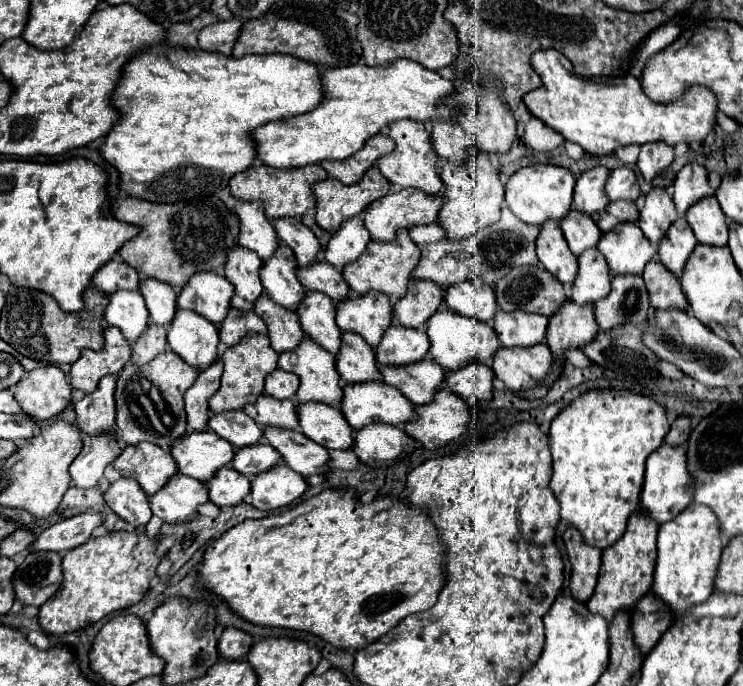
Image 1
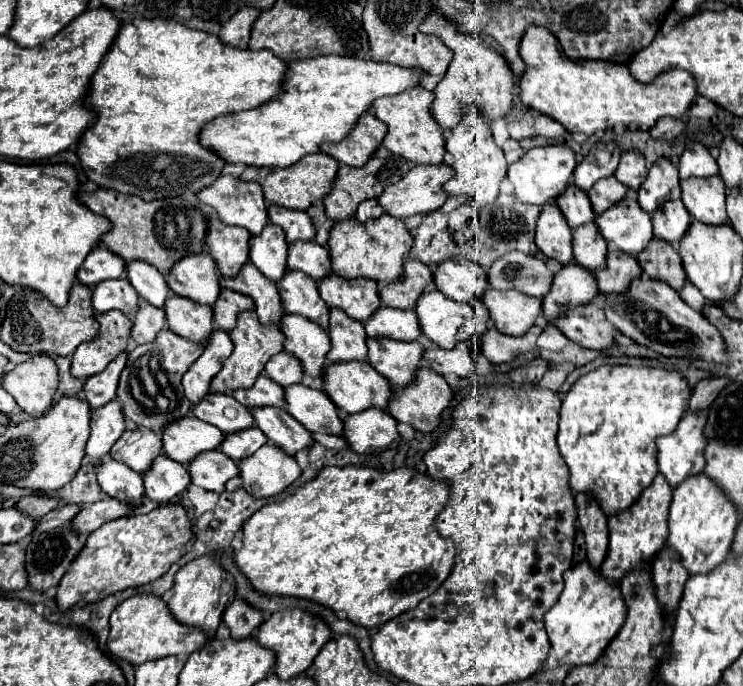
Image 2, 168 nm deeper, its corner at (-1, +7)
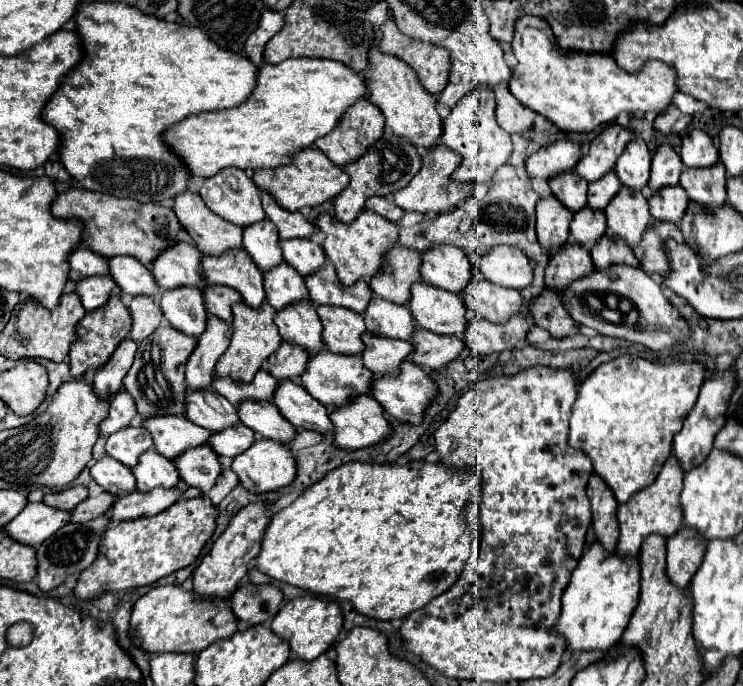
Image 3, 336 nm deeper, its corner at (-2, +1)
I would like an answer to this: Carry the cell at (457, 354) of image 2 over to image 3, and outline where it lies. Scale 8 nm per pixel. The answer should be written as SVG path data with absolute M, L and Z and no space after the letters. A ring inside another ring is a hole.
M415 329L411 339L415 351L411 353L411 361L427 371L439 371L455 361L463 349L463 341L447 335L435 335L431 331Z

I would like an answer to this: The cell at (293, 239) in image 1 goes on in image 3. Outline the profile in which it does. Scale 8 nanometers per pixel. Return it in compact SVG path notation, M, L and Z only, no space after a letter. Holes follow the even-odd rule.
M263 193L261 199L263 199L263 209L267 213L267 219L275 223L281 239L295 239L295 237L305 239L305 237L309 237L313 233L315 227L299 211L291 213L291 211L279 209L277 203L267 193Z

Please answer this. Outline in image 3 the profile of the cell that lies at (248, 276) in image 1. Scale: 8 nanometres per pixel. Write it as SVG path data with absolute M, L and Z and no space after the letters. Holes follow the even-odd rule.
M185 191L183 195L177 195L173 209L179 223L183 223L185 231L205 255L223 255L231 249L243 247L243 227L209 211L197 193Z

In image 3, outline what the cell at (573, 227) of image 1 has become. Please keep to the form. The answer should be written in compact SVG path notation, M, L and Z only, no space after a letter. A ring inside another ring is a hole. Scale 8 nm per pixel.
M573 173L567 175L557 175L555 179L549 181L549 187L553 191L553 195L571 211L577 213L579 209L583 209L587 205L587 183L583 179L579 179Z

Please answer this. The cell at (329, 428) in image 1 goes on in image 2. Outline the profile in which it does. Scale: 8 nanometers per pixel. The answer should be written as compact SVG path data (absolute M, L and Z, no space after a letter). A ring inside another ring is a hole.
M296 383L284 387L284 399L288 405L288 413L310 433L318 431L342 435L342 419L338 417L336 405L324 391Z

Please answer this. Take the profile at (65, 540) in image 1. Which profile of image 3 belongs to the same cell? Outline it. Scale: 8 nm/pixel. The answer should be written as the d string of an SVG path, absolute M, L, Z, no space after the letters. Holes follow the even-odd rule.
M157 487L155 491L149 493L141 493L141 491L133 491L131 495L123 495L119 499L115 499L115 503L109 509L111 515L111 523L119 523L119 521L129 521L129 519L139 519L139 517L151 517L155 513L161 513L163 509L171 507L181 495L181 489L163 489Z

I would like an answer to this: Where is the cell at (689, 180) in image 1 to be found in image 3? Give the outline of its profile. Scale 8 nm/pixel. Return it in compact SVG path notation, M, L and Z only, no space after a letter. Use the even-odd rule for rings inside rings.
M693 129L683 137L681 159L685 167L711 167L719 161L719 151L705 131Z

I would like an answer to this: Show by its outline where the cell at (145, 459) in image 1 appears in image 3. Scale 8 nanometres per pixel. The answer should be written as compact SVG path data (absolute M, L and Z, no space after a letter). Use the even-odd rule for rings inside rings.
M127 427L111 435L105 443L105 449L109 457L133 469L135 463L139 461L139 455L153 449L153 439L145 427Z

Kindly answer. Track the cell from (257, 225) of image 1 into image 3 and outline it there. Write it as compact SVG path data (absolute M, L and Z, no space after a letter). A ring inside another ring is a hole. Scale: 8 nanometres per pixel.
M229 167L229 169L223 169L219 171L215 177L209 177L205 179L201 191L199 191L201 199L205 201L205 205L217 213L219 217L227 219L229 223L235 223L239 227L249 227L249 225L255 225L259 221L263 221L265 217L265 211L261 207L261 195L259 195L259 189L255 187L255 183L245 175L245 171L241 169L235 169L235 167Z

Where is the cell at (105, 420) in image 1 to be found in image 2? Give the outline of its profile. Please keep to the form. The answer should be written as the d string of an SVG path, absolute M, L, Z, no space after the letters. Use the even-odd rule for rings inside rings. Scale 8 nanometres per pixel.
M126 351L120 353L102 373L86 379L84 399L90 403L92 409L102 407L116 397L116 385L118 385L118 377L126 365L126 355L128 355Z

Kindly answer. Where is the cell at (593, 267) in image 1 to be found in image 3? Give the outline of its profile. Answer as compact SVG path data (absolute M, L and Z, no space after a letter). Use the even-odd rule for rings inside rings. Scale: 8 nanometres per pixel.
M589 207L583 211L577 211L571 223L571 237L591 249L601 237L605 235L605 213L603 211L591 211Z

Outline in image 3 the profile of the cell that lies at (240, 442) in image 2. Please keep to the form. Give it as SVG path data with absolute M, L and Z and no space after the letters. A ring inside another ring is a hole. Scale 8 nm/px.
M241 423L235 427L223 429L219 433L213 433L207 441L207 445L211 445L211 449L217 455L223 455L229 459L235 459L237 455L247 451L247 447L251 447L251 443L255 443L255 433Z

